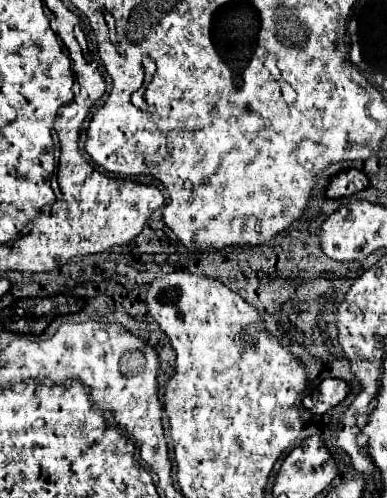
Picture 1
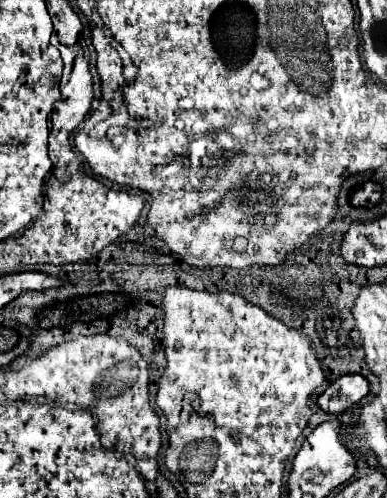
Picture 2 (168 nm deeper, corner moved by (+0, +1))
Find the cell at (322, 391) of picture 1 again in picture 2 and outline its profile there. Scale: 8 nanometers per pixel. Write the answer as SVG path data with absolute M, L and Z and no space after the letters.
M343 375L331 383L317 403L325 413L343 413L349 407L357 405L365 395L369 395L369 381L361 375Z

